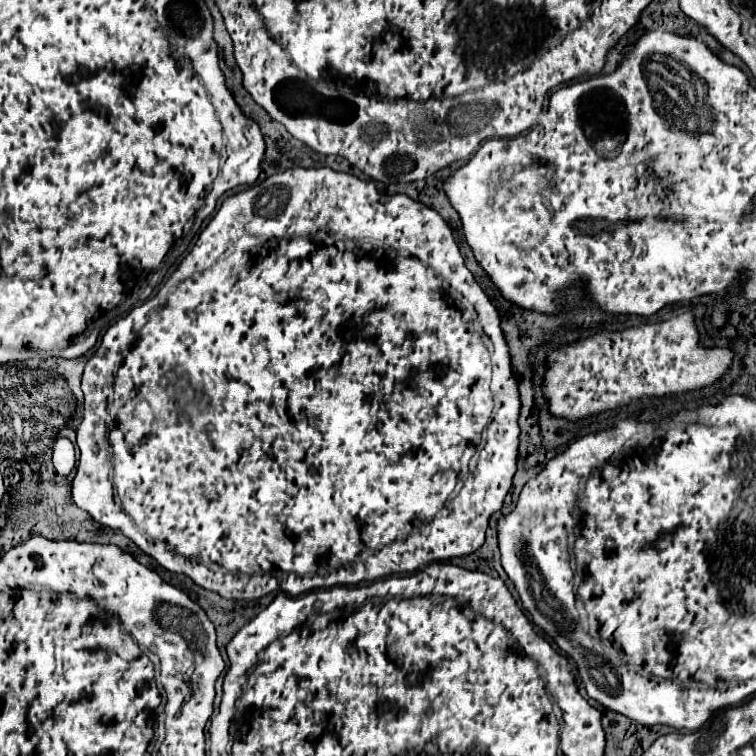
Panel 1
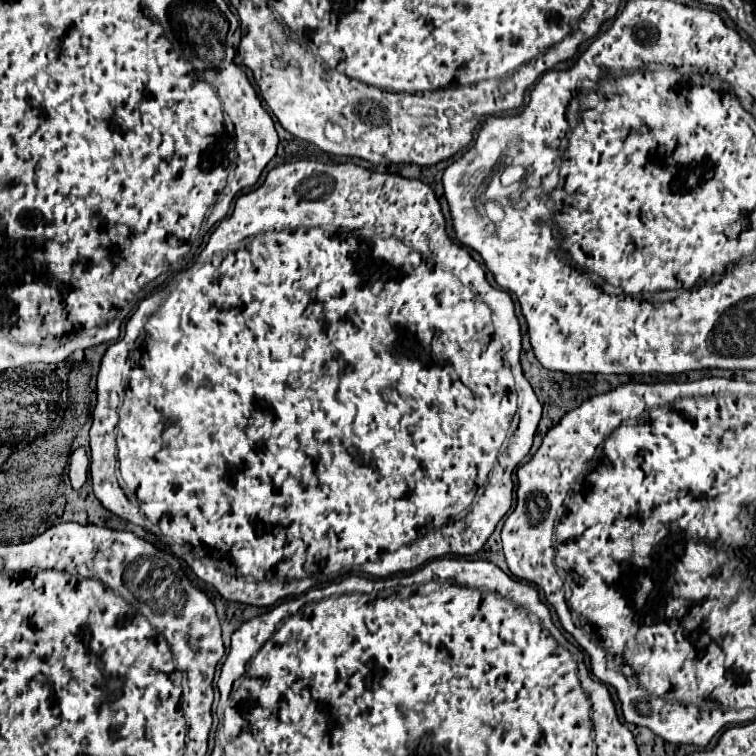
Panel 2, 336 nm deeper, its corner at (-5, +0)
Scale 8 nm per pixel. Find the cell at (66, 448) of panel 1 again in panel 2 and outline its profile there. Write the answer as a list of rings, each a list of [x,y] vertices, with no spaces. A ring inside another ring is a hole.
[[[77,448],[69,460],[69,482],[75,490],[85,484],[87,472],[89,472],[89,458],[83,448]]]

